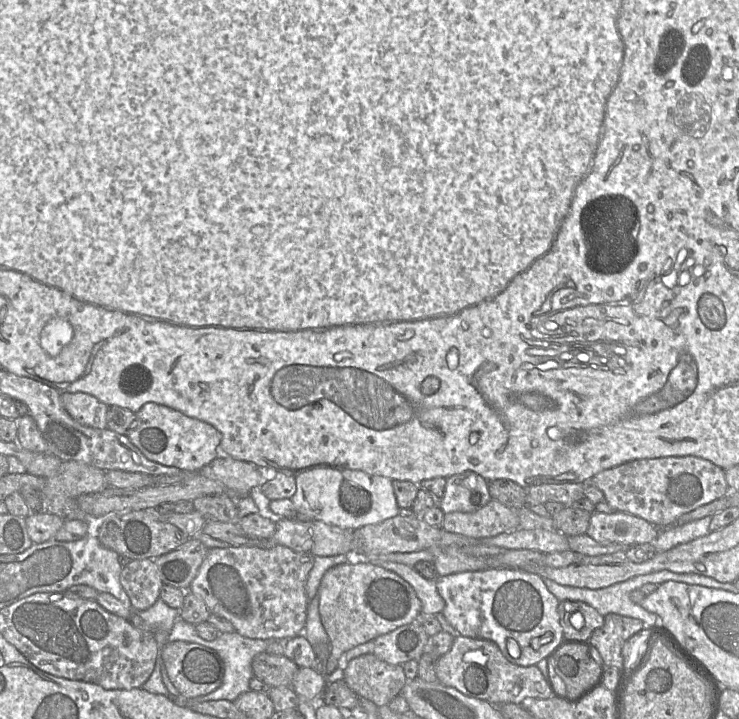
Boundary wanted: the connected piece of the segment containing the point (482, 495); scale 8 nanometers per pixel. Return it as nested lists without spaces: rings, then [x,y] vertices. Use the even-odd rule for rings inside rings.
[[[466,471],[446,479],[444,495],[441,499],[437,499],[437,505],[445,514],[474,512],[491,499],[488,481],[475,472]]]

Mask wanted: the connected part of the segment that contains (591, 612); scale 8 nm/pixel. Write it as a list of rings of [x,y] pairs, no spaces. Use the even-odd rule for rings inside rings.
[[[560,601],[558,612],[566,641],[588,641],[593,631],[604,624],[604,616],[585,602]]]

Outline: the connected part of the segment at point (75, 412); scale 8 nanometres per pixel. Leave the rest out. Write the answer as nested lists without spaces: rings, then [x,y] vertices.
[[[61,392],[61,401],[67,413],[82,425],[107,428],[107,404],[84,392]]]

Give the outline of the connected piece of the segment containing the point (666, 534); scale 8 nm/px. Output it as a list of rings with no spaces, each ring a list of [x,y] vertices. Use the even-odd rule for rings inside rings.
[[[706,516],[680,526],[659,528],[658,537],[654,541],[656,553],[666,552],[680,544],[709,534],[711,519],[712,516]]]

